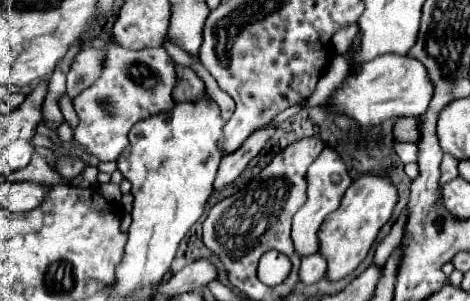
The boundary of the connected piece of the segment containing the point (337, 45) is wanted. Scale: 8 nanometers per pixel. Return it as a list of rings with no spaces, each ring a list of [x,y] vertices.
[[[348,24],[348,26],[342,26],[340,30],[336,30],[336,34],[332,36],[332,46],[338,54],[344,54],[346,48],[350,48],[350,42],[354,40],[354,36],[358,34],[358,26],[356,24]]]

